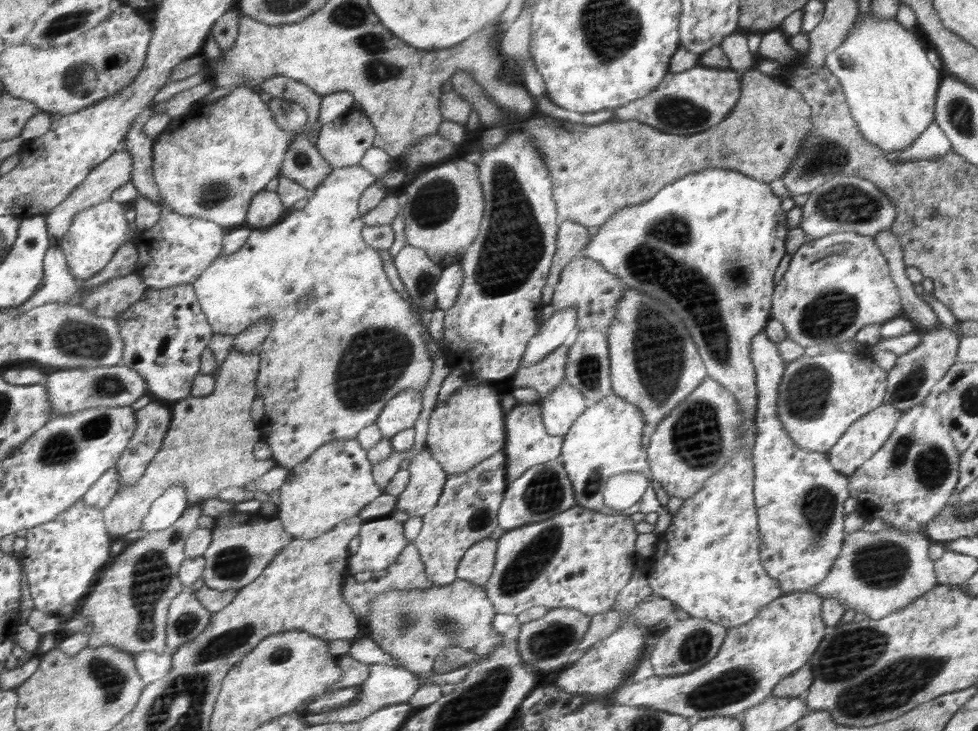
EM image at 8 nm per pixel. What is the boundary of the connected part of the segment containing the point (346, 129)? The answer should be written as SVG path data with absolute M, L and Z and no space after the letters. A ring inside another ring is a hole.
M350 108L319 130L316 147L331 168L358 165L373 146L376 129L362 109Z

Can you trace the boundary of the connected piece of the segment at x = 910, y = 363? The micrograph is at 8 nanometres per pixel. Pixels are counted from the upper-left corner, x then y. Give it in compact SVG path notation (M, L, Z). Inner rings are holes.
M940 326L943 331L925 332L920 346L914 350L899 355L898 364L894 369L888 370L887 374L887 396L883 404L898 407L900 410L912 408L919 405L928 396L931 388L944 378L948 369L958 361L959 338L958 333Z

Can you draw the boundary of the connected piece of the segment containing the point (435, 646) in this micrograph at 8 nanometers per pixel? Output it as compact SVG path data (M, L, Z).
M459 578L450 585L435 585L424 592L388 590L370 602L370 609L368 638L376 641L386 653L396 655L398 666L402 669L418 675L418 690L408 701L417 709L433 705L444 696L441 687L430 682L430 673L434 670L435 658L440 651L450 646L460 646L479 658L498 649L504 641L503 636L493 628L497 612L490 595L482 585Z

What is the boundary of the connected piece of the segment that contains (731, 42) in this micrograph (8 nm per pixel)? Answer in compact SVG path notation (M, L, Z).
M741 31L726 36L726 38L718 44L729 58L731 70L738 71L742 74L757 68L760 60L758 54L752 54L748 50L747 40L748 34Z

